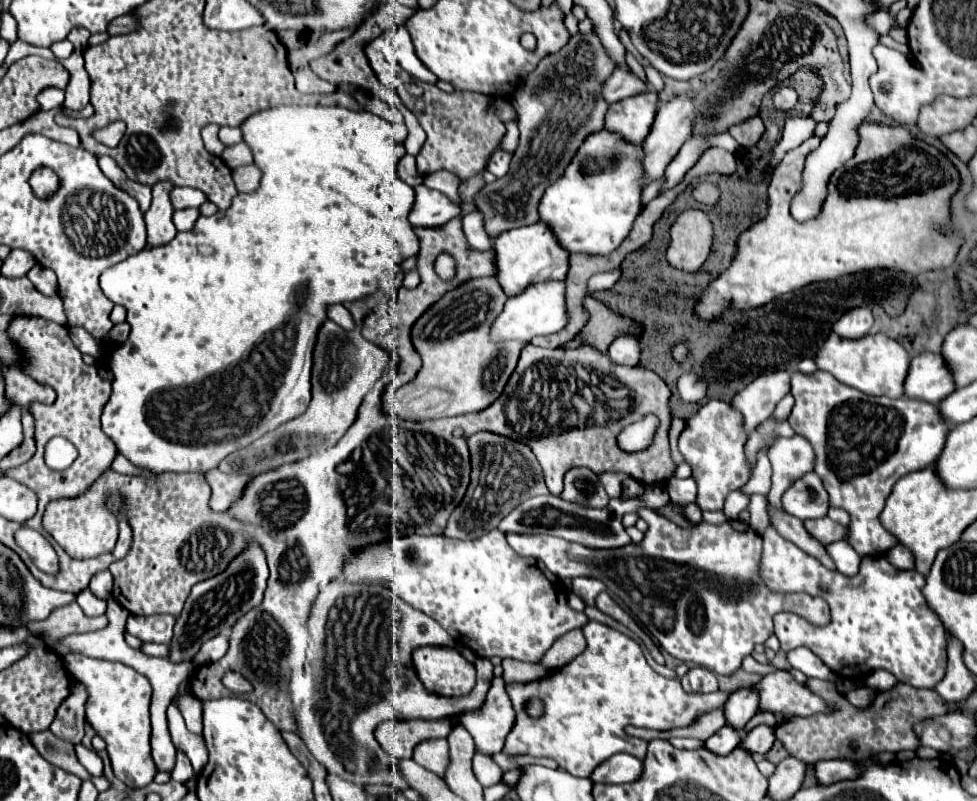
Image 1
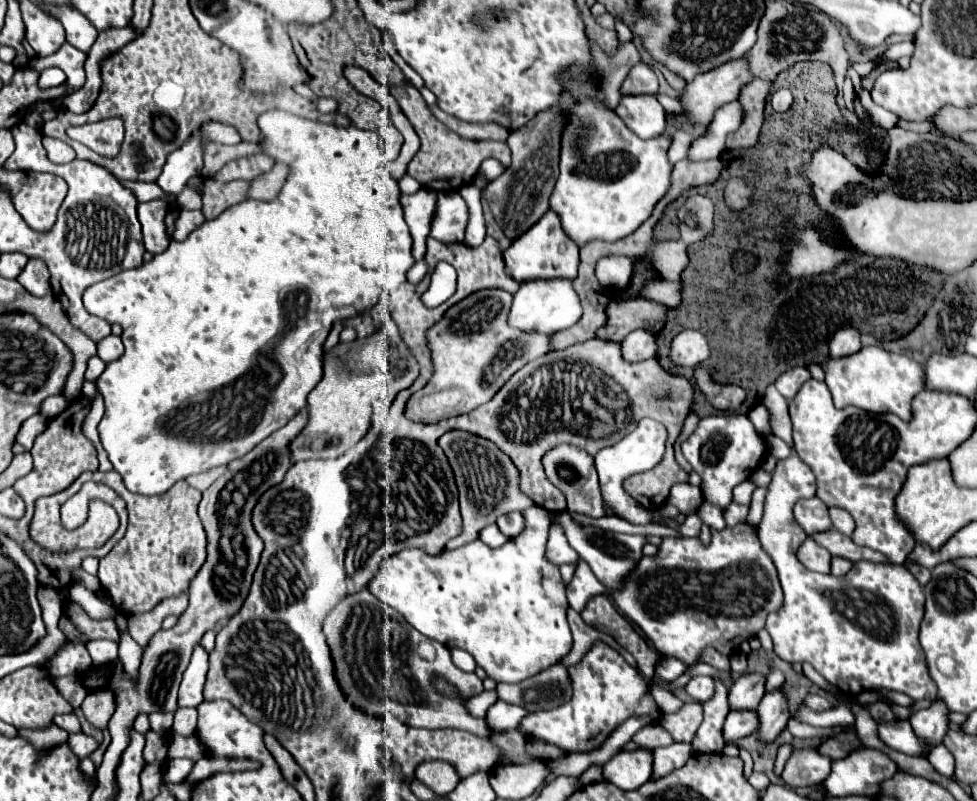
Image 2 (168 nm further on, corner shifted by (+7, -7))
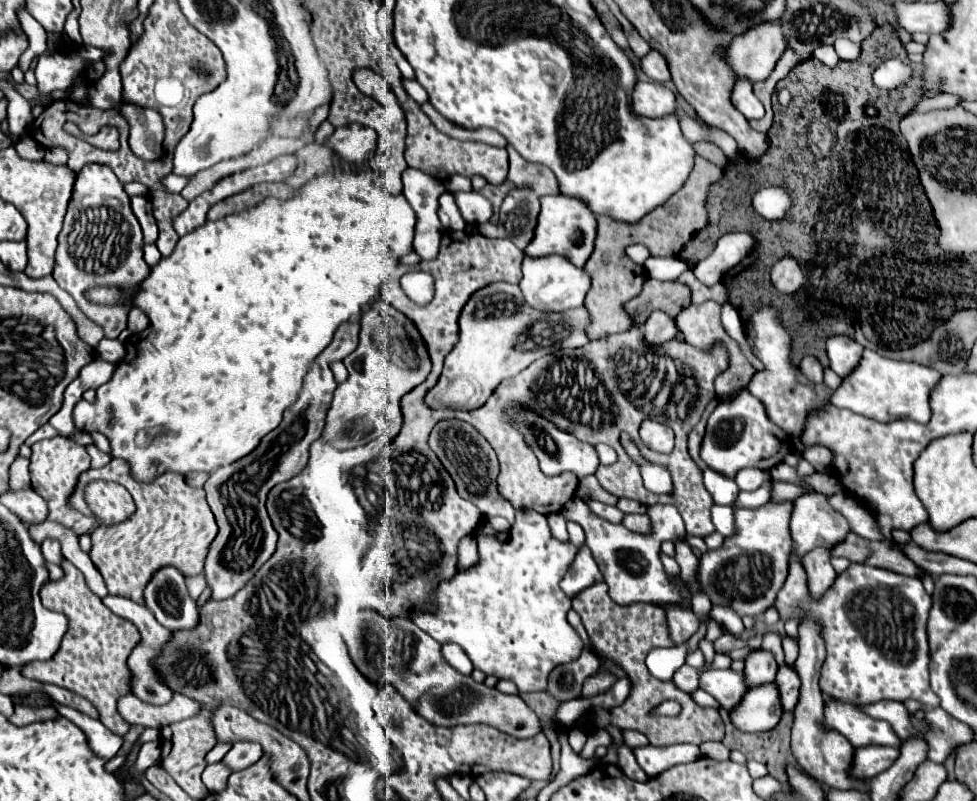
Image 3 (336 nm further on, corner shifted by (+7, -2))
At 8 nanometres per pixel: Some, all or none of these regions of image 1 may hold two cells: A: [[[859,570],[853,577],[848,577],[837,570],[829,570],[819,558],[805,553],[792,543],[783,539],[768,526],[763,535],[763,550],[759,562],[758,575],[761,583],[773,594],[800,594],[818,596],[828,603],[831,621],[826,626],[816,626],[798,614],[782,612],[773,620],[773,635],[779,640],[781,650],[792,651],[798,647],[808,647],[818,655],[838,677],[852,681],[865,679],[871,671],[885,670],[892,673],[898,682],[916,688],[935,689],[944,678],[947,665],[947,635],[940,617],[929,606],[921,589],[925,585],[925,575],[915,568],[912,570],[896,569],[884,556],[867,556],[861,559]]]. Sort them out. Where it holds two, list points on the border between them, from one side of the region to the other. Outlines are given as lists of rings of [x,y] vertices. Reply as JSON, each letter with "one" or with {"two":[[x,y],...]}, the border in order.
{"A":"one"}

